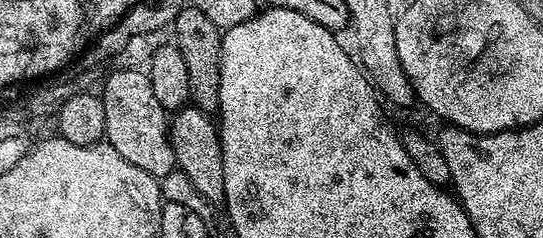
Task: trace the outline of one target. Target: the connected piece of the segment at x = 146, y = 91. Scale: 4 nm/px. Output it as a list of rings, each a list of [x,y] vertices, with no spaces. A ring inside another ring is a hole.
[[[120,69],[117,73],[110,74],[108,82],[105,83],[104,90],[102,90],[102,96],[106,107],[104,136],[107,144],[112,145],[114,151],[118,151],[118,155],[122,155],[122,159],[126,159],[126,163],[134,163],[134,167],[142,167],[142,171],[146,171],[152,177],[159,179],[170,175],[170,171],[177,168],[172,143],[168,140],[170,117],[162,107],[162,103],[158,103],[158,99],[154,99],[154,87],[150,87],[147,72],[135,73],[132,69]]]

